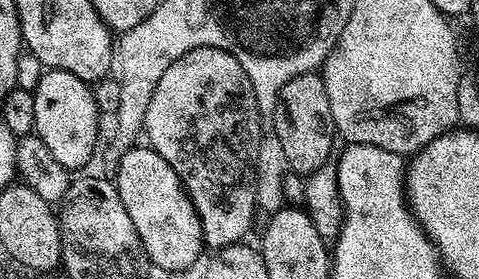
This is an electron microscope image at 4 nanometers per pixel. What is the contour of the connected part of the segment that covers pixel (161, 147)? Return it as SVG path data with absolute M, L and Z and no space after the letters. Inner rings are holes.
M194 48L189 54L181 54L157 82L153 98L149 98L149 110L145 110L143 132L146 143L181 178L183 188L195 207L203 242L208 249L218 250L230 244L240 243L251 228L256 201L256 169L263 144L264 117L259 115L257 98L249 74L241 70L241 62L220 48Z

